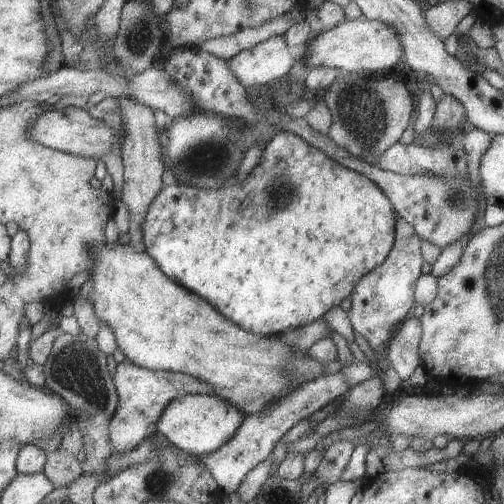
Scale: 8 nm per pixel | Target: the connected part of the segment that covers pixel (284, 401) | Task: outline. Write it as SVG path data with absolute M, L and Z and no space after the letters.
M341 371L336 372L334 376L321 375L318 379L306 381L298 390L290 392L290 396L284 396L278 400L278 404L270 404L266 412L258 412L258 416L245 416L234 438L222 444L222 448L218 448L216 452L206 454L206 456L194 456L194 454L187 454L187 456L192 456L196 462L206 466L217 481L217 486L225 495L230 495L238 490L250 470L271 457L280 437L303 419L308 419L313 413L348 392L348 384Z

